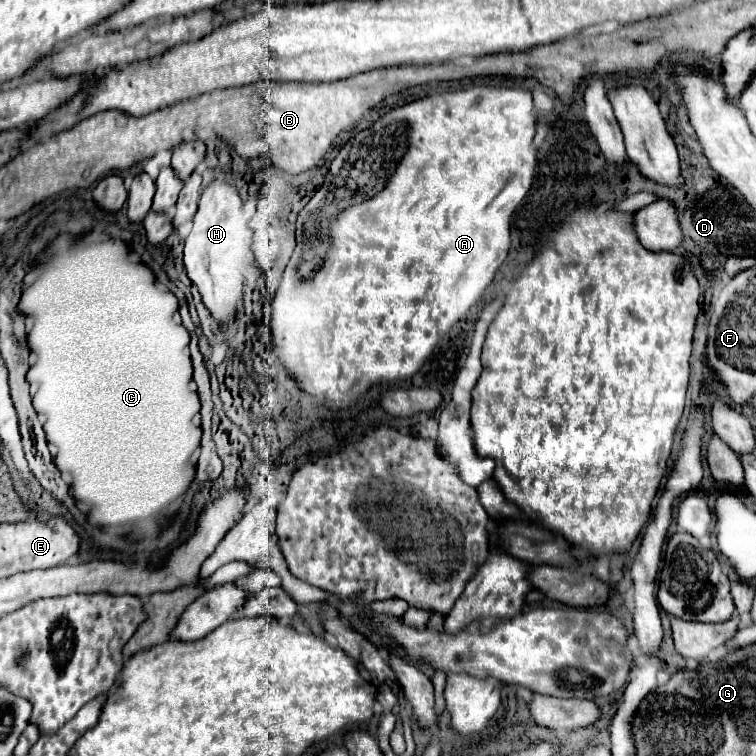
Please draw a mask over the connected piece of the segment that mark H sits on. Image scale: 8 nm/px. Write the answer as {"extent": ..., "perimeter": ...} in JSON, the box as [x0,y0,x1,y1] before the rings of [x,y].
{"extent":[183,180,249,328],"perimeter":[[[219,180],[209,184],[199,200],[199,220],[193,218],[193,228],[185,240],[183,252],[187,276],[193,284],[197,284],[205,308],[221,324],[221,328],[229,328],[237,318],[239,302],[243,296],[241,262],[249,252],[249,244],[247,216],[235,188]]]}

